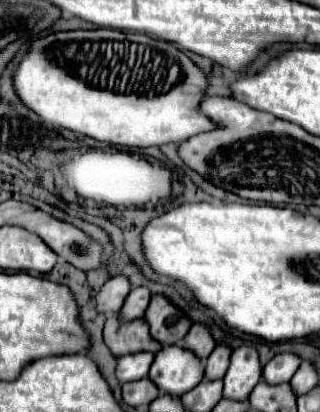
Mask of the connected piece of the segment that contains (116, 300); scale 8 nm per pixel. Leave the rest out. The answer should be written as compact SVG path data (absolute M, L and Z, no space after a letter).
M113 276L109 278L101 290L95 294L95 310L99 314L113 314L121 308L125 296L129 294L131 284L125 276Z

